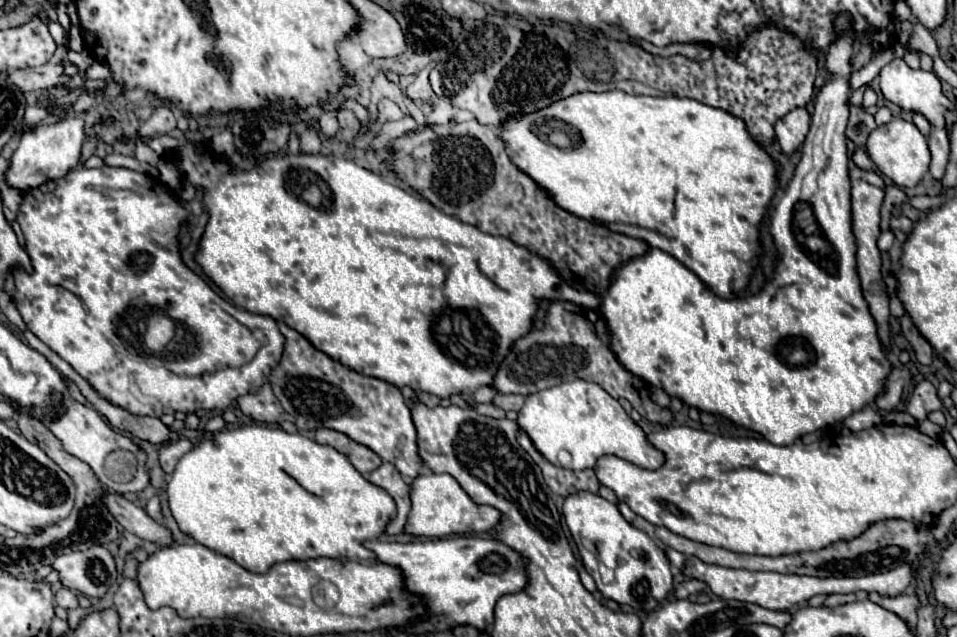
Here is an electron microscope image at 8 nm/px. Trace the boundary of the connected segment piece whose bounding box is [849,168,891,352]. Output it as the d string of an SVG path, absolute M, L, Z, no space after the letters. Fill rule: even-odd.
M851 168L851 204L853 204L853 234L857 242L857 274L861 280L863 296L869 304L871 316L875 318L877 324L877 334L883 344L883 348L889 352L889 298L885 294L885 284L881 280L881 254L877 248L877 236L881 232L879 228L879 208L885 198L885 182L877 172L861 170L861 168Z

